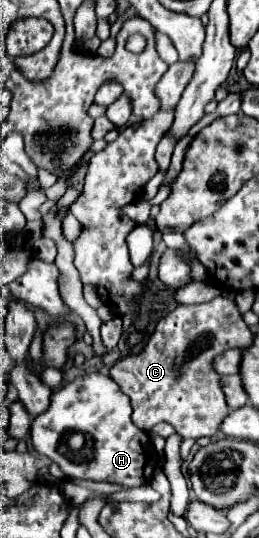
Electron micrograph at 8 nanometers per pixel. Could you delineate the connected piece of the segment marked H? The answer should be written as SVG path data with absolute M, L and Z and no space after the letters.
M92 372L78 376L72 382L66 382L52 394L50 408L32 422L30 438L34 450L38 454L46 454L52 462L56 462L66 476L78 476L82 480L100 480L100 482L120 484L126 488L136 488L152 480L158 454L152 448L148 432L136 428L130 420L130 414L132 414L130 400L126 394L122 394L118 384L110 380L110 376L106 374Z

